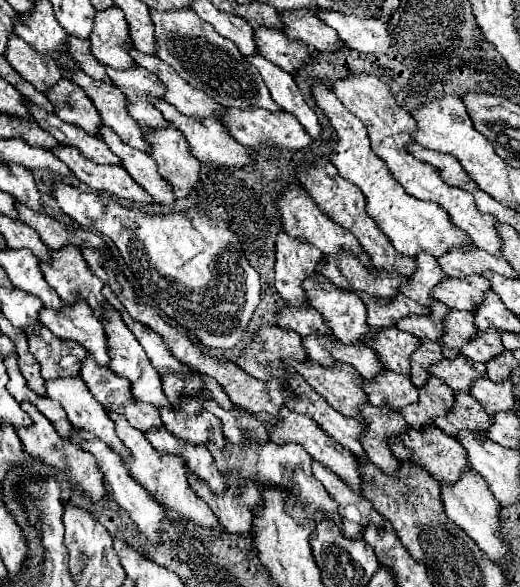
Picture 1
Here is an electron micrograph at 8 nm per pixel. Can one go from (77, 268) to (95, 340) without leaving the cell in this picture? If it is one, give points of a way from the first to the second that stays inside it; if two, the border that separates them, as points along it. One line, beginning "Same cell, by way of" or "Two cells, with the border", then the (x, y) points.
Two cells, with the border (64, 304), (73, 307), (73, 305), (77, 302), (86, 303), (87, 307), (90, 307), (91, 311), (94, 311), (94, 314), (101, 321), (104, 321)

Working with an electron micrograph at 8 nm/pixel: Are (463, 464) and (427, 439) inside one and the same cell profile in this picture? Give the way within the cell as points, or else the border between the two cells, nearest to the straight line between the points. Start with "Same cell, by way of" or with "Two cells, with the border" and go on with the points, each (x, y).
Same cell, by way of (453, 444)

